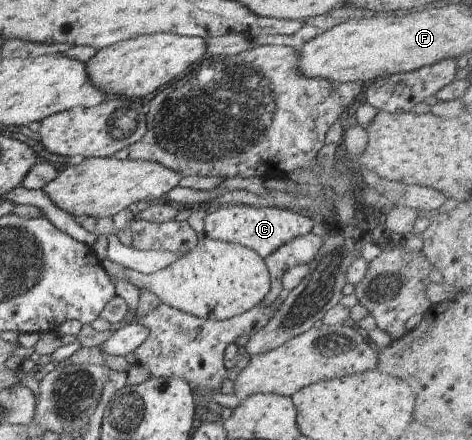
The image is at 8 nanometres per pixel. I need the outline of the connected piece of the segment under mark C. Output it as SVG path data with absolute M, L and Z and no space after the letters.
M215 205L208 208L203 218L203 236L216 241L234 243L254 251L260 258L266 258L287 242L310 233L316 219L289 209L255 208L252 206Z

